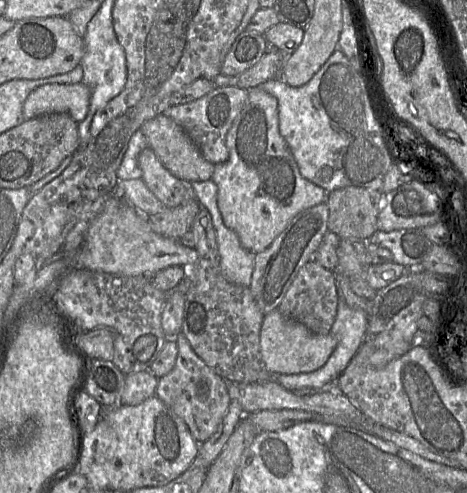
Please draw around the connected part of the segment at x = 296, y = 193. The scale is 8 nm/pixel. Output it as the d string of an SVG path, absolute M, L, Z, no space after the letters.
M253 87L248 90L248 99L235 118L226 136L229 156L225 162L215 165L212 179L218 187L218 207L223 222L233 230L244 249L258 254L265 250L287 227L298 213L327 202L329 192L304 178L279 132L278 102L266 91Z

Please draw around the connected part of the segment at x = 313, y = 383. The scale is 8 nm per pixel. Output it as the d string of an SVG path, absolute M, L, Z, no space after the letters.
M339 299L335 322L330 332L337 339L337 346L327 362L314 372L293 375L273 375L273 378L284 388L298 395L311 394L318 389L322 389L331 381L337 380L338 376L348 367L365 341L367 332L368 313L362 309L353 309L349 307L344 300Z

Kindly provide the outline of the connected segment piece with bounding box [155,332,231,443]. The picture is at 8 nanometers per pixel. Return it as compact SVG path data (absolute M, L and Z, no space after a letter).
M181 332L174 338L178 345L175 366L167 375L159 378L155 396L184 420L192 437L197 443L203 443L216 432L228 411L231 399L227 391L227 382L204 363L193 351L188 340Z

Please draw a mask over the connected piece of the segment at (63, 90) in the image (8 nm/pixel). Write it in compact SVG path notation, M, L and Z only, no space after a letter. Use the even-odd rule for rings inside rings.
M82 82L76 84L44 84L32 90L23 103L25 121L45 114L67 114L76 123L83 121L88 113L91 89Z

